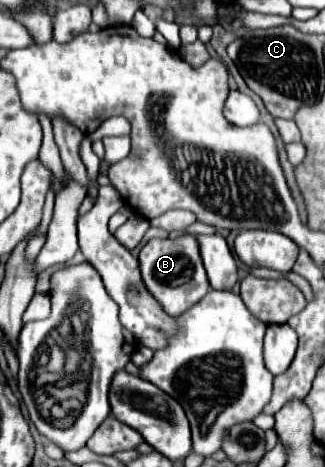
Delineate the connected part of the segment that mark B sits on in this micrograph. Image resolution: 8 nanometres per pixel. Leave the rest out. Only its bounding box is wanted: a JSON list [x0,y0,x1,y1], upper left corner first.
[138,235,210,317]

